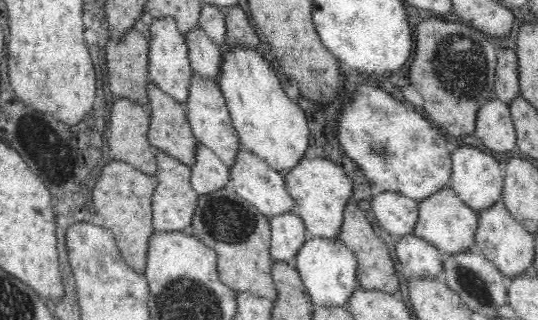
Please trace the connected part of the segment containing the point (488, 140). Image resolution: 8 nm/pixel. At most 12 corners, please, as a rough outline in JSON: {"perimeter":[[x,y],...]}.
{"perimeter":[[498,98],[476,112],[475,136],[502,154],[516,146],[509,106]]}

